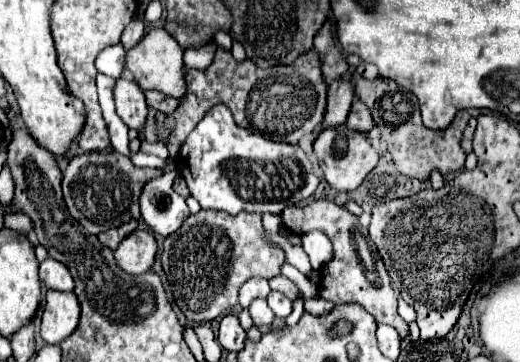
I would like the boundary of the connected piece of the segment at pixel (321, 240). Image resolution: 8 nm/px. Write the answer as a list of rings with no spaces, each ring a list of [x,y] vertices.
[[[322,231],[304,233],[302,235],[302,249],[308,253],[312,269],[322,271],[330,263],[332,245],[330,245],[330,239],[326,237],[326,233],[322,233]]]

